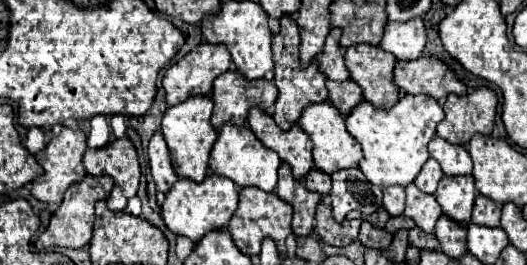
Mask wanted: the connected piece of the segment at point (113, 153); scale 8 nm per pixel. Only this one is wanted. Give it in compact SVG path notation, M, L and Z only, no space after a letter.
M128 137L116 139L100 149L86 149L82 159L90 175L110 175L114 189L108 197L110 211L124 211L132 195L140 185L140 163L138 153Z

